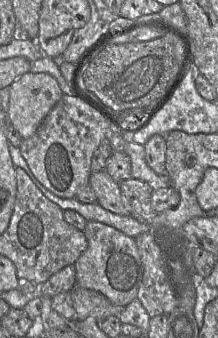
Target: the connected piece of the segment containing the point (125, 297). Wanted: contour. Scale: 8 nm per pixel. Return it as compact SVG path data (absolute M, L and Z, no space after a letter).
M87 220L83 232L88 246L75 263L76 285L103 294L115 305L128 305L137 298L143 275L135 238L97 221Z

